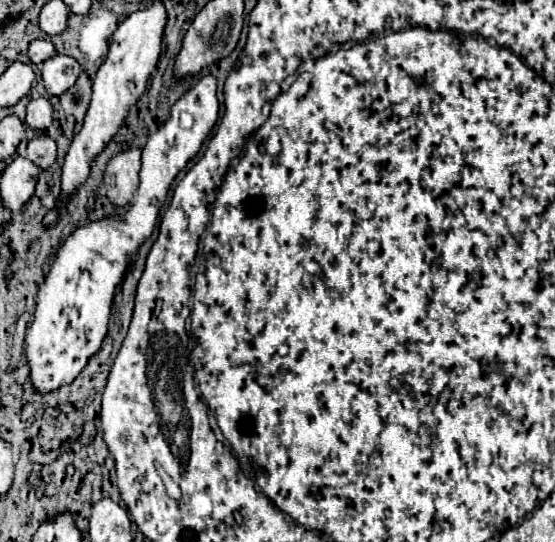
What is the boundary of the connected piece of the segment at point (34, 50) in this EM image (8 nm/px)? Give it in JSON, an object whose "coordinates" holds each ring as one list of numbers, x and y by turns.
{"coordinates":[[34,40,34,42,30,44,28,56,30,56,30,60,32,60,34,64,42,64,42,62,54,58,54,56,56,56,56,50,54,50,54,46,52,46,50,40]]}

